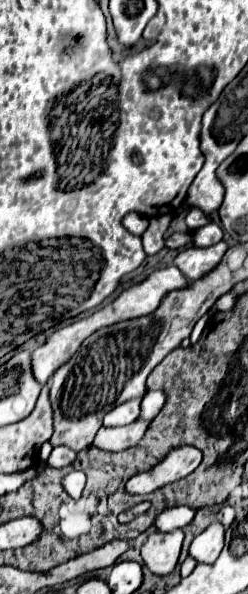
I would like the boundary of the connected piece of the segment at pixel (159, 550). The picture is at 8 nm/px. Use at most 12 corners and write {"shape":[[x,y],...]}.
{"shape":[[182,529],[152,533],[142,559],[154,575],[170,575],[176,567]]}

